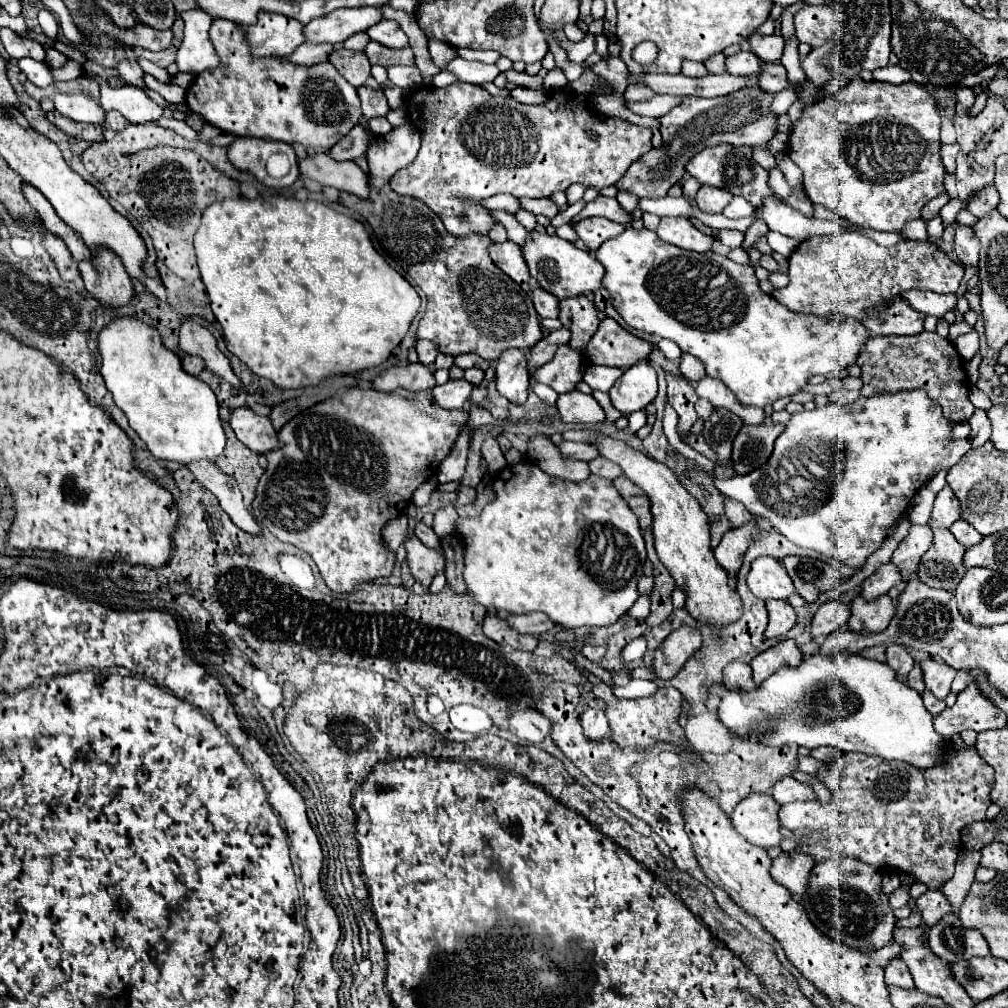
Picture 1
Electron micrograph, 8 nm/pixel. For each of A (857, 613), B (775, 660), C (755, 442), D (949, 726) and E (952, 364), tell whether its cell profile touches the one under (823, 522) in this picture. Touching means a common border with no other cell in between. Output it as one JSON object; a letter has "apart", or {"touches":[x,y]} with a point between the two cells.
{"A":"apart","B":"apart","C":{"touches":[768,457]},"D":"apart","E":{"touches":[913,390]}}

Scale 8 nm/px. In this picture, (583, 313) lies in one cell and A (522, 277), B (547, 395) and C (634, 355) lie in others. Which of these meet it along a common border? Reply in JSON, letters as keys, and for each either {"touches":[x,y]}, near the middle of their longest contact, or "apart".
{"A":"apart","B":"apart","C":{"touches":[591,338]}}

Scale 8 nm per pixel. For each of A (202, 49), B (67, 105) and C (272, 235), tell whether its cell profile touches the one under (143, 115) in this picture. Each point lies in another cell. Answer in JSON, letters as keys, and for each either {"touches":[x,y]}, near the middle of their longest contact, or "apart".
{"A":"apart","B":{"touches":[101,104]},"C":"apart"}

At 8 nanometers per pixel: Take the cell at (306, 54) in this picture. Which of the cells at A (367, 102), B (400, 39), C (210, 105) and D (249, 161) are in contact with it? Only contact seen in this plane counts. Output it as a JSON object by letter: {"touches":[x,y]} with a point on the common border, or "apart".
{"A":"apart","B":"apart","C":{"touches":[304,65]},"D":"apart"}

